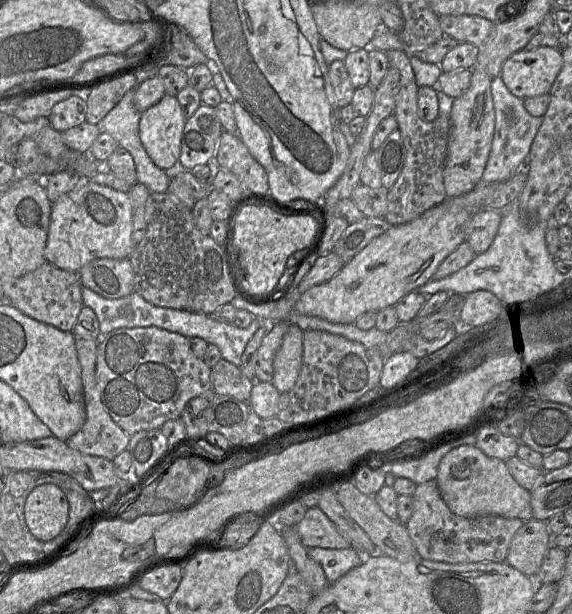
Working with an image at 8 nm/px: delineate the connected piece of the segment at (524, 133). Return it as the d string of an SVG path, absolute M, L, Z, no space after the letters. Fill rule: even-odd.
M500 76L492 78L491 94L495 111L495 128L482 183L502 183L512 178L527 163L531 145L543 118L530 115L524 107L523 99L513 95Z

